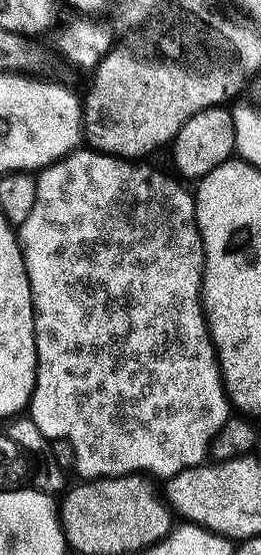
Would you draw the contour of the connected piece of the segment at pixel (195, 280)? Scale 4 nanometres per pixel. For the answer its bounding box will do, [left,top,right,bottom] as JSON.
[17,147,233,481]

